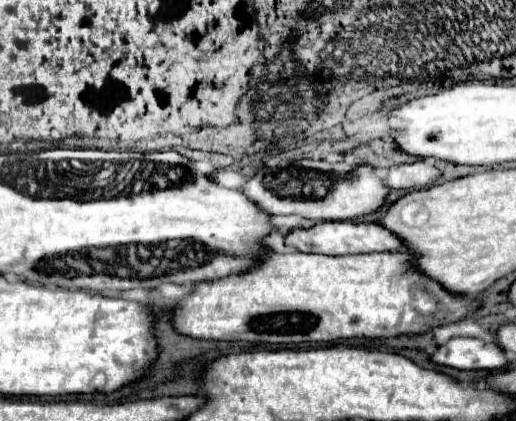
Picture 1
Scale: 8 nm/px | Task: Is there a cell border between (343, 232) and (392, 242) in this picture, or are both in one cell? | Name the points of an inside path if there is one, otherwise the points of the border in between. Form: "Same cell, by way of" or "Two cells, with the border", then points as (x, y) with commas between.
Same cell, by way of (367, 246)

